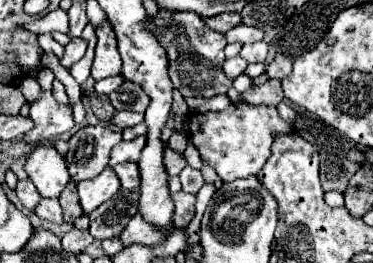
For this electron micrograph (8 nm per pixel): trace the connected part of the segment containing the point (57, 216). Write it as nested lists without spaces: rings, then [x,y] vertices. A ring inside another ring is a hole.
[[[42,198],[34,212],[38,214],[40,220],[54,222],[54,224],[64,224],[64,220],[62,220],[62,206],[60,206],[60,202],[56,198]]]

